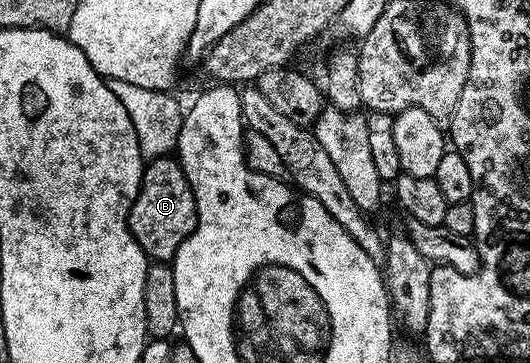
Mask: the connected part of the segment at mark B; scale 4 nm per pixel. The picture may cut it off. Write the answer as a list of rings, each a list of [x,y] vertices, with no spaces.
[[[176,157],[150,161],[141,172],[141,187],[129,210],[129,230],[146,258],[153,262],[172,263],[179,244],[197,227],[197,205],[185,169]]]

